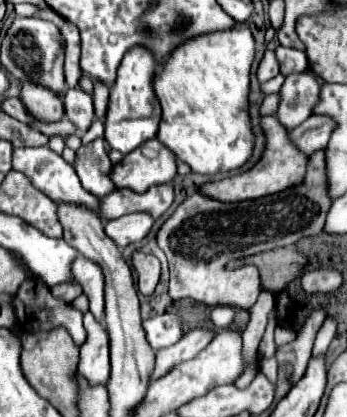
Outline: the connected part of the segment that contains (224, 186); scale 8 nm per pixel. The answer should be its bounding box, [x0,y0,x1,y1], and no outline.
[200,115,308,203]

